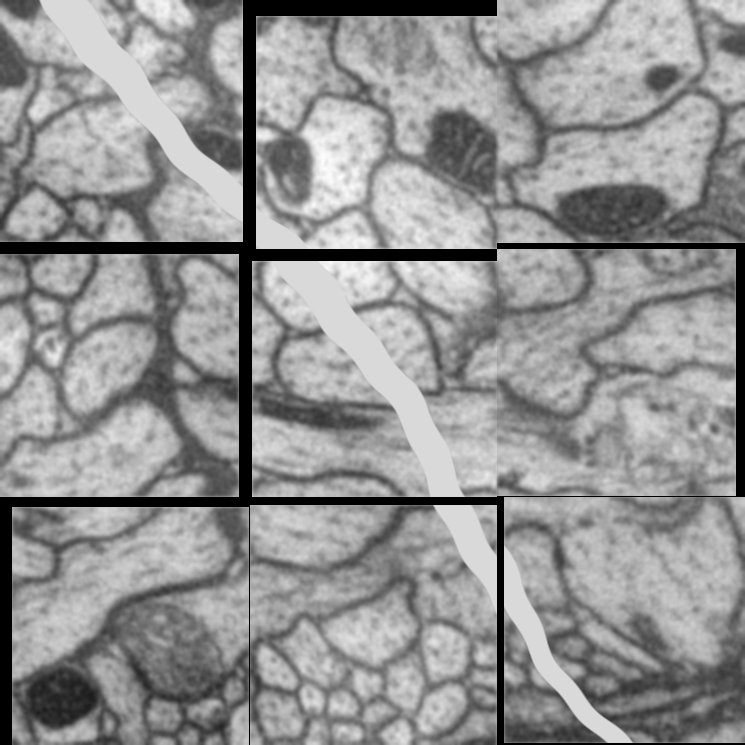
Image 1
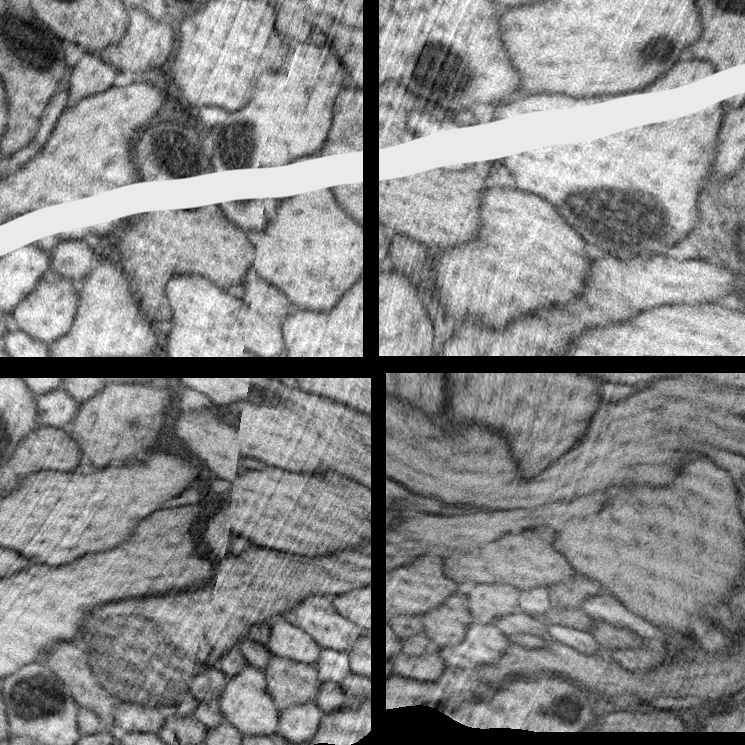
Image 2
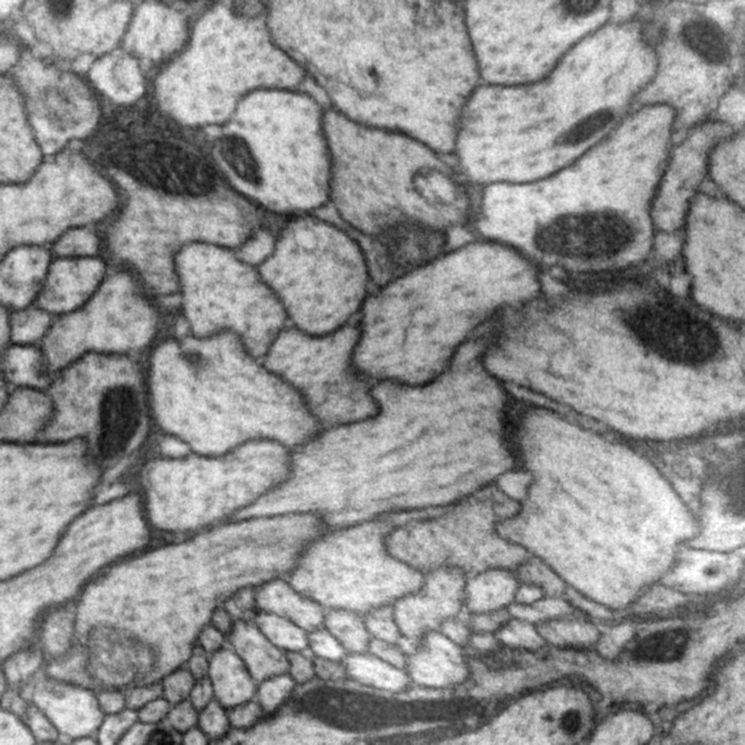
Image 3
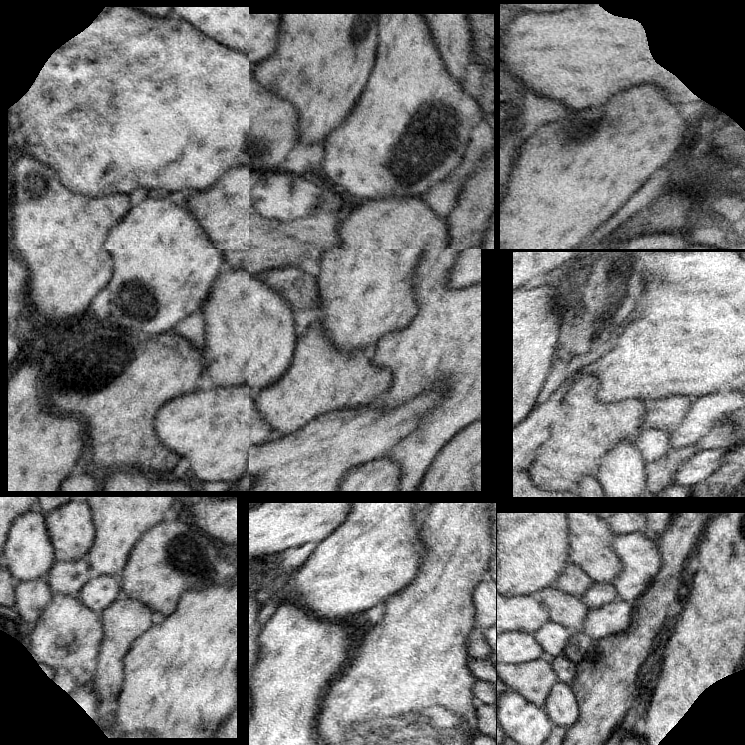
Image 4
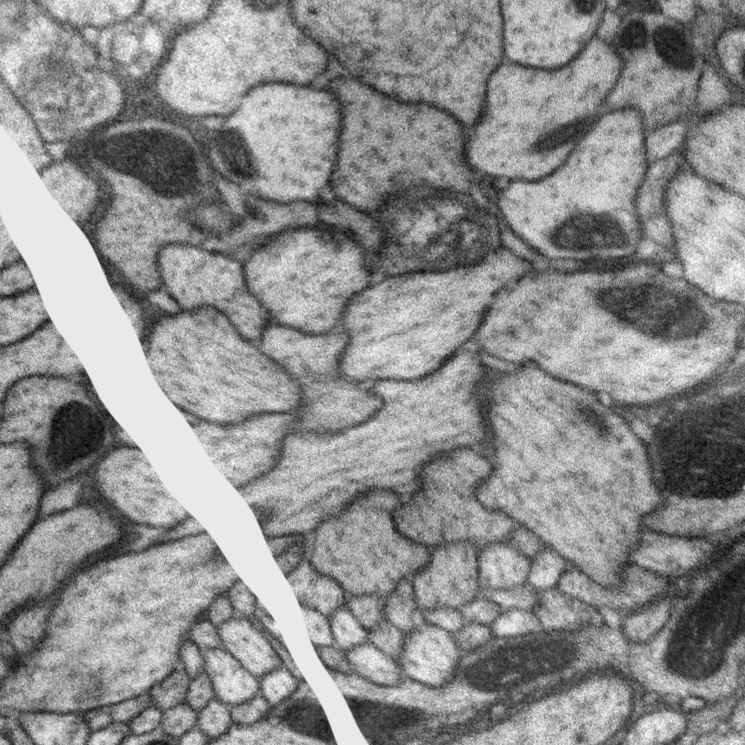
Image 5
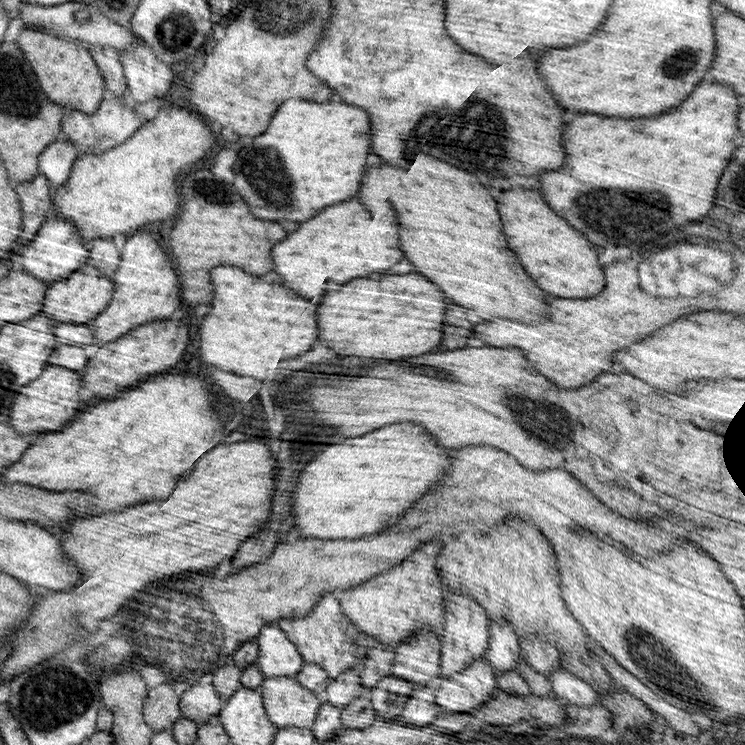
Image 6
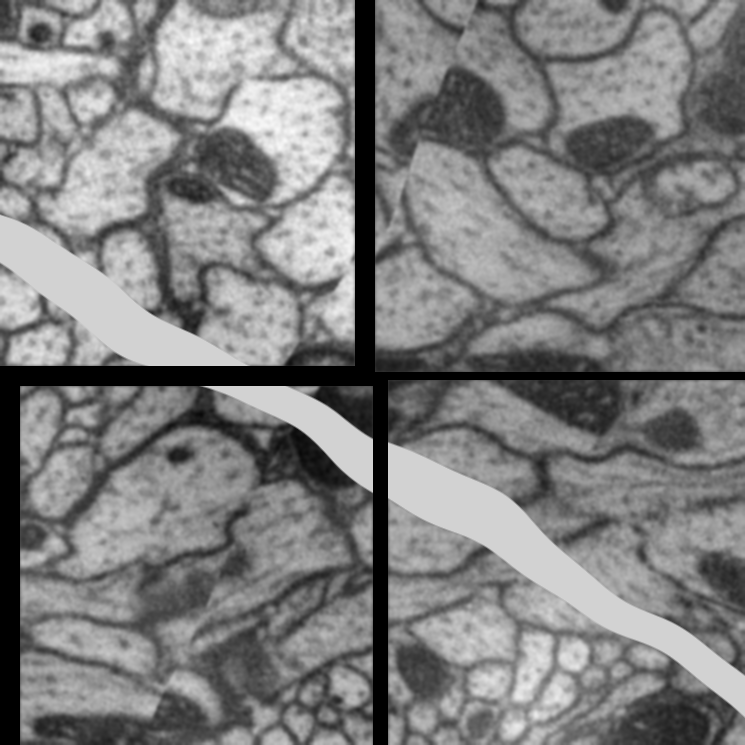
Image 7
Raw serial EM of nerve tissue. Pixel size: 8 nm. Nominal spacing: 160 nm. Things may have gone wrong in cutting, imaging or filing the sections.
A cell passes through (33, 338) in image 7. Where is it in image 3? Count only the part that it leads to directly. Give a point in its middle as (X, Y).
(69, 282)

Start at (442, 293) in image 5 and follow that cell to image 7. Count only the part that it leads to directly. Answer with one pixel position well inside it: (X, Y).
(559, 201)

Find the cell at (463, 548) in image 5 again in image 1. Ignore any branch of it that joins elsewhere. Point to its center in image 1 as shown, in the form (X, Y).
(404, 683)

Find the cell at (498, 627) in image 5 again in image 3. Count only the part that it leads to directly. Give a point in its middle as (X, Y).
(517, 634)

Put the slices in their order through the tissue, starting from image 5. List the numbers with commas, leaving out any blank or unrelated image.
5, 3, 4, 2, 1, 6, 7

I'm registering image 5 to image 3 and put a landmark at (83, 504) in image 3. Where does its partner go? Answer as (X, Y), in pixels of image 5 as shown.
(59, 495)

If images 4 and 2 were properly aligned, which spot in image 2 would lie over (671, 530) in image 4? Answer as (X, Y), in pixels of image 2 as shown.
(519, 644)

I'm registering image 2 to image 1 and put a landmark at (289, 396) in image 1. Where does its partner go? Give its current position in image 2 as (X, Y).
(318, 396)

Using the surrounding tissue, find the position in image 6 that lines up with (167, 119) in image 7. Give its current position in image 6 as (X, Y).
(220, 124)

